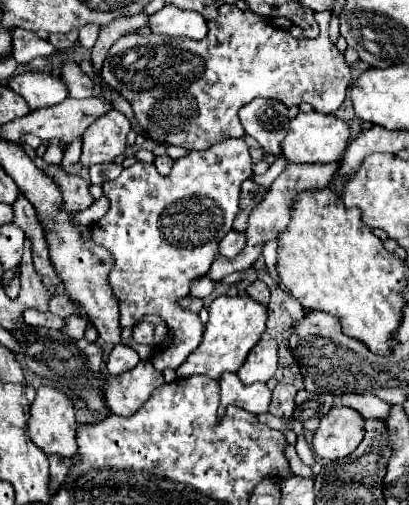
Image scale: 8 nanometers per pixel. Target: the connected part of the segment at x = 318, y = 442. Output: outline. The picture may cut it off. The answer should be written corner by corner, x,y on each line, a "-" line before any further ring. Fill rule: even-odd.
336,405
320,421
314,433
312,449
320,459
342,459
350,455
364,437
364,419
358,411

